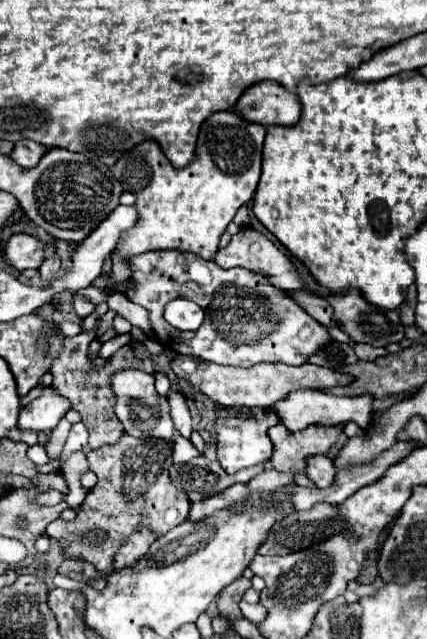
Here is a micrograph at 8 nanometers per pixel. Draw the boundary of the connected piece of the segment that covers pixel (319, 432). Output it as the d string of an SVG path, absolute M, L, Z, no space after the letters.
M276 424L268 430L268 436L274 444L270 464L278 472L302 470L306 466L304 458L326 454L340 432L342 426L308 426L300 432L290 432L282 424Z

